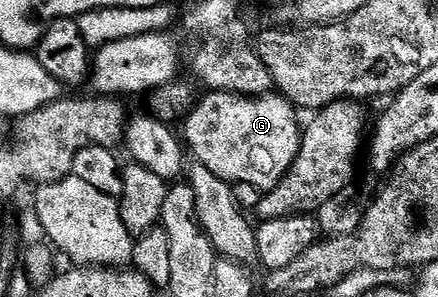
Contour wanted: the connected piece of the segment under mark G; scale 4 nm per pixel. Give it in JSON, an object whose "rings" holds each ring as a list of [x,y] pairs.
{"rings":[[[210,92],[203,100],[201,97],[191,108],[189,116],[185,117],[184,144],[189,155],[191,152],[193,159],[203,164],[212,174],[216,174],[216,178],[225,180],[231,186],[251,184],[252,187],[259,188],[259,193],[265,194],[273,190],[294,165],[304,131],[303,125],[298,125],[297,115],[299,113],[294,105],[281,94],[247,98],[237,96],[234,92]]]}

